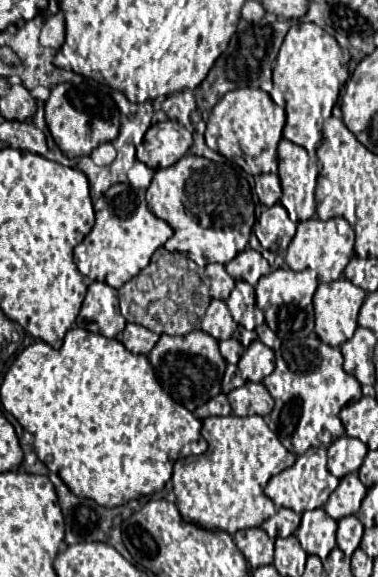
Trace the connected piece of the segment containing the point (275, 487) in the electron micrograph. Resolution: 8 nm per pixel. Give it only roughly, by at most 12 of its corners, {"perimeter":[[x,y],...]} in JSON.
{"perimeter":[[309,448],[265,494],[297,514],[321,508],[339,480]]}

